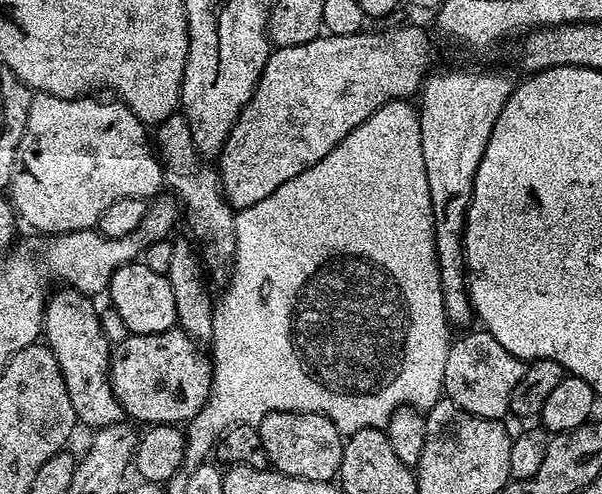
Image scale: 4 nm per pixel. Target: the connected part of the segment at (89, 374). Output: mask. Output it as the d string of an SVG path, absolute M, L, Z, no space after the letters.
M57 288L50 293L45 304L45 325L43 338L55 360L59 360L59 368L63 372L63 380L67 384L67 396L71 396L71 408L75 408L75 416L82 427L100 428L122 421L121 401L113 394L113 385L109 383L109 360L111 343L106 340L101 327L98 311L93 311L94 299L87 294L80 294L72 288Z

